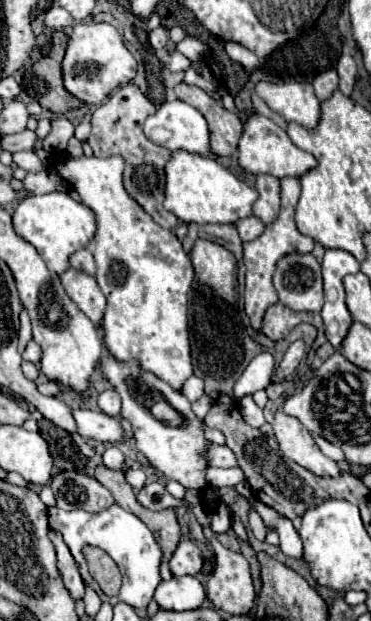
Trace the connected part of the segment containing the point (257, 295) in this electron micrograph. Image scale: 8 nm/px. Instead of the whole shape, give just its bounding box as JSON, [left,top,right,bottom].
[243,177,313,331]

